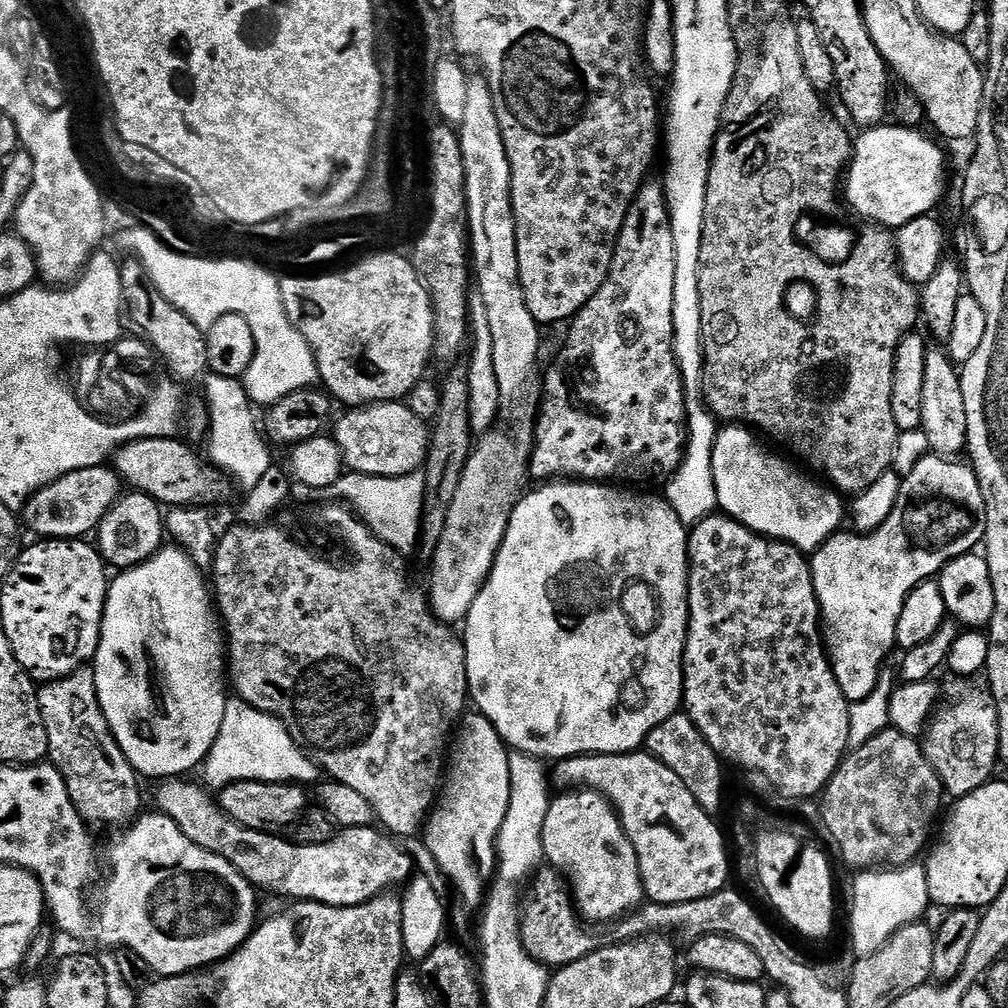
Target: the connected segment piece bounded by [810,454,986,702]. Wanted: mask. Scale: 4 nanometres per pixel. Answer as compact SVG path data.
M935 454L923 456L918 462L918 466L914 466L914 470L910 470L910 474L901 479L900 493L897 496L897 501L894 502L894 508L890 511L890 516L882 522L882 526L878 526L878 530L867 534L853 534L851 531L841 530L837 532L836 535L830 537L821 548L817 548L815 552L811 553L810 563L812 566L812 577L814 578L814 590L816 591L818 602L820 603L820 618L822 621L824 646L828 654L828 660L832 664L834 678L838 682L842 694L849 702L866 698L870 694L870 690L874 690L874 686L878 682L881 671L885 667L884 659L891 654L892 648L895 649L897 647L896 631L898 630L898 618L902 614L902 606L911 592L913 592L922 581L933 579L933 577L939 574L954 558L967 556L973 550L981 547L984 539L984 527L986 526L986 506L982 502L980 483L976 477L976 471L967 463L956 463L960 462Z

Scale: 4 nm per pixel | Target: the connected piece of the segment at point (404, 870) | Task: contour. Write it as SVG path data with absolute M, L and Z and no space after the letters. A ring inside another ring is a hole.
M180 778L165 779L156 792L156 804L160 807L157 809L169 816L190 842L218 854L218 858L226 858L257 889L289 896L292 902L349 908L387 893L391 884L404 886L414 876L411 858L396 845L399 843L395 839L375 827L346 828L320 845L295 844L291 839L283 840L280 834L250 830L219 810L184 812L184 782Z

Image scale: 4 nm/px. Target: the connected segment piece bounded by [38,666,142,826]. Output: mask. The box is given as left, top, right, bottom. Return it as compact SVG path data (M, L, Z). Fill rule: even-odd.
M85 666L78 672L72 672L60 680L45 683L38 692L40 698L40 713L48 735L47 759L60 771L68 787L70 798L89 826L95 824L120 824L128 826L141 815L140 784L138 773L132 764L122 754L110 726L106 722L106 714L98 702L96 693L96 674L91 667Z

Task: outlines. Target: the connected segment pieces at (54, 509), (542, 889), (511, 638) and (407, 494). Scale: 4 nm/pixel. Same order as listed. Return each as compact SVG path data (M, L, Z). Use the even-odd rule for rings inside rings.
M101 466L74 470L47 484L28 500L22 513L22 524L33 532L33 537L49 540L79 540L87 532L95 533L102 518L115 506L122 495L122 481L111 467Z
M544 866L535 873L534 879L531 881L530 889L532 893L527 893L526 899L522 904L520 914L520 937L524 943L524 949L528 951L534 959L547 966L549 969L555 970L564 968L570 962L578 962L582 958L586 958L592 952L596 951L598 941L592 937L592 932L581 919L576 911L574 897L570 891L570 885L561 873L557 872L551 866Z
M560 478L555 482L544 482L532 493L521 495L516 501L516 508L512 512L512 517L508 523L508 529L504 535L502 546L496 555L496 561L492 567L492 572L488 575L488 580L480 587L478 598L474 598L474 606L470 606L470 614L467 620L463 621L462 643L464 646L464 666L462 669L463 679L468 686L468 694L471 703L476 703L475 711L479 715L485 716L494 726L494 730L498 730L498 734L504 739L505 745L509 749L517 752L525 752L527 756L535 756L543 758L548 762L557 760L567 760L569 756L587 756L595 754L622 754L623 752L635 752L645 747L648 735L654 730L654 726L658 726L662 722L666 722L666 718L677 715L681 711L682 701L684 699L684 647L688 641L688 538L689 529L678 518L678 514L674 514L674 510L668 505L667 499L656 496L643 496L643 491L628 490L632 492L623 492L623 487L609 486L604 482L581 482L571 478Z
M348 470L338 478L338 482L334 482L334 486L326 490L326 496L329 501L351 508L382 542L408 554L422 540L425 490L423 471L411 472L405 476L371 476Z

